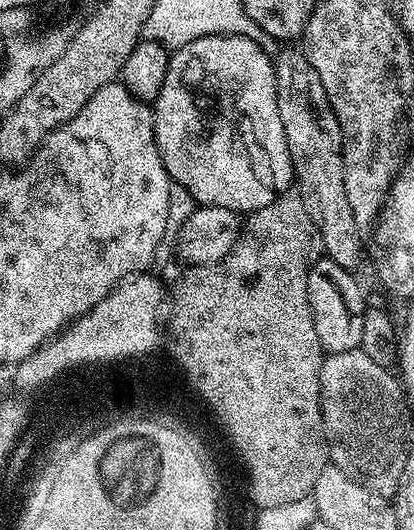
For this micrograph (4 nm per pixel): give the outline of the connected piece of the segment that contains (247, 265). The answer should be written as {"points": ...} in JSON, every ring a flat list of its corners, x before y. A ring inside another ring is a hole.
{"points":[[295,192,281,193,271,203,261,209,255,209,253,213,247,214,243,222,240,238,234,243,234,247,218,263,209,265,189,265,183,271,184,274,177,279,176,285,171,286,171,293,177,298,177,307,198,307,202,313,200,331,192,335,190,345,196,345,194,349,188,349,188,353,182,353,184,368,192,373,192,381,204,389,204,397,220,409,220,417,228,421,228,429,232,429,232,437,236,437,236,445,244,449,244,457,247,460,248,470,251,470,252,491,255,498,251,504,255,508,268,505,278,505,283,501,291,501,293,498,302,499,311,494,314,483,318,483,318,475,330,464,330,458,326,448,324,435,324,420,322,419,322,407,320,406,320,364,324,362,325,354,320,348,318,331,314,331,314,319,310,311,310,299,306,279,308,278,308,244,314,241,314,230,312,220,306,211,306,203]]}

